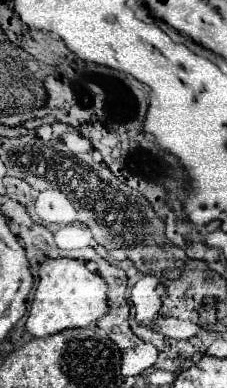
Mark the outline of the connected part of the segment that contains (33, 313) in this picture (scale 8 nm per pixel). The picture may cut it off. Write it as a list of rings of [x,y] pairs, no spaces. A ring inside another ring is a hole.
[[[48,258],[38,268],[38,288],[26,320],[26,330],[36,336],[52,336],[70,328],[94,328],[108,314],[108,286],[104,278],[90,272],[82,262],[70,258]]]

